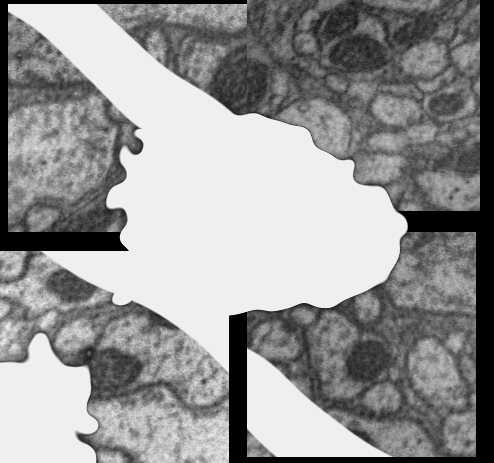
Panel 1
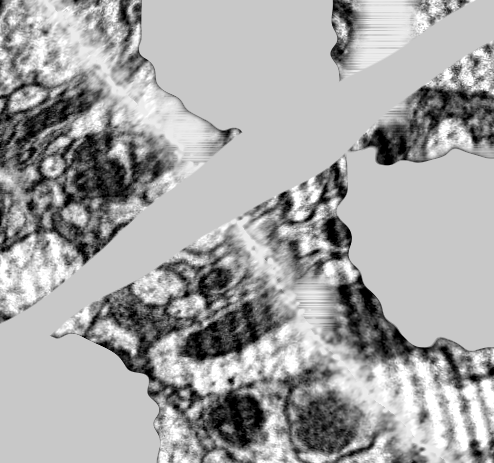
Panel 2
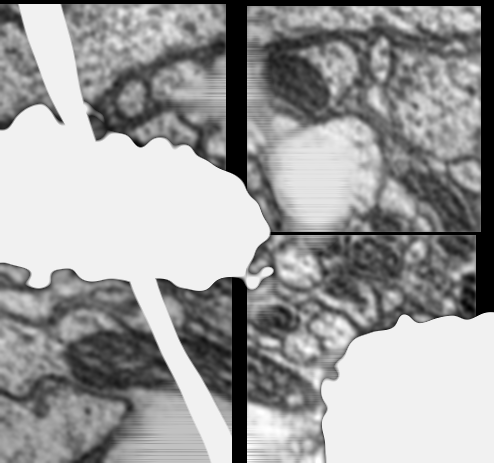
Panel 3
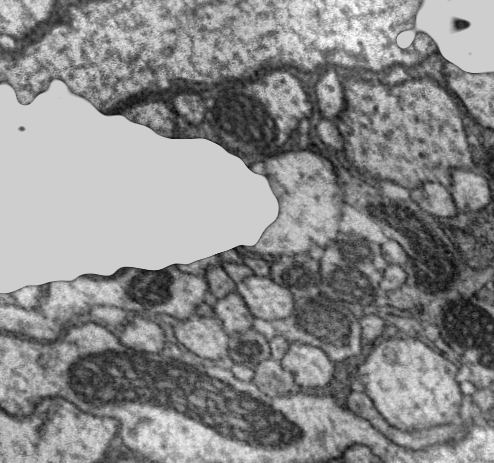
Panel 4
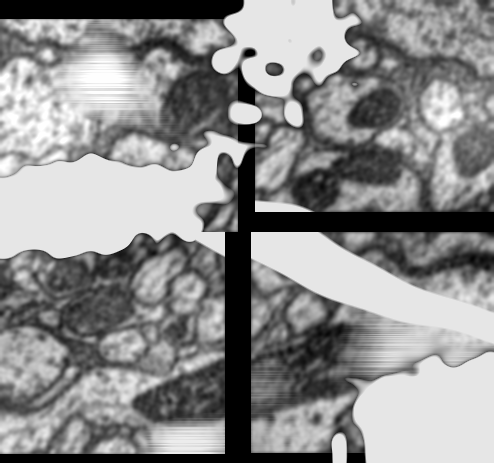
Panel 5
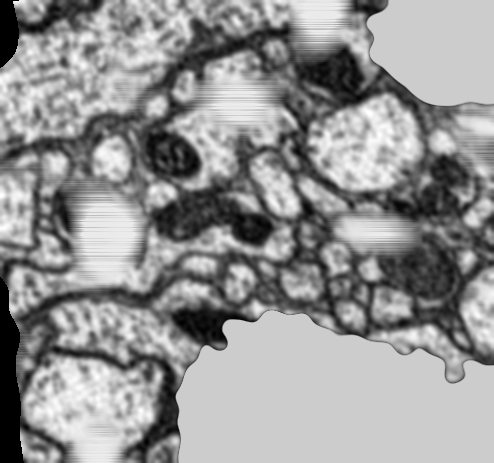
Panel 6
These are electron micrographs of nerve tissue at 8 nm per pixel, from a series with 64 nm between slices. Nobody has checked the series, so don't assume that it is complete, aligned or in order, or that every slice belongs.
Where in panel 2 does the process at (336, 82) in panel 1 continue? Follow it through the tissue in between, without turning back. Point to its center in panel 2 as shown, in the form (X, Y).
(73, 214)

